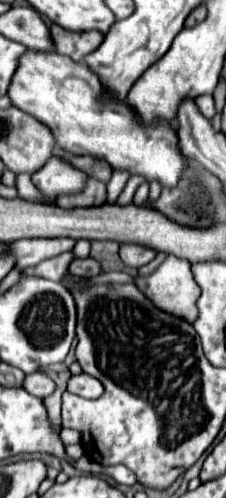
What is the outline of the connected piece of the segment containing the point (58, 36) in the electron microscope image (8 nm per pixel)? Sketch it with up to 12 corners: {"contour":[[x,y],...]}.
{"contour":[[52,24],[54,52],[80,62],[102,44],[98,30]]}

